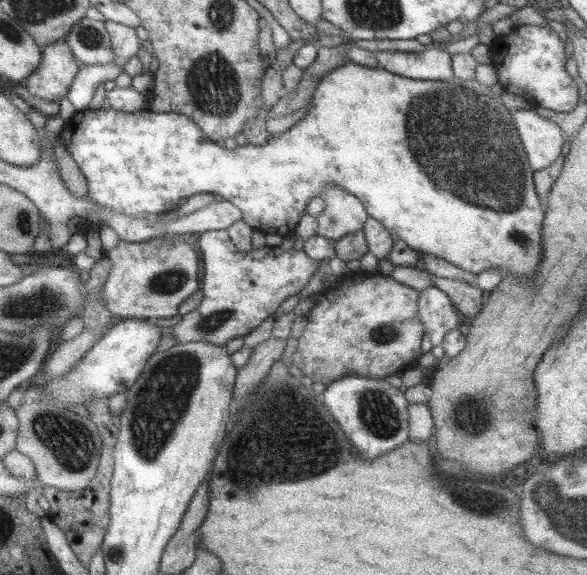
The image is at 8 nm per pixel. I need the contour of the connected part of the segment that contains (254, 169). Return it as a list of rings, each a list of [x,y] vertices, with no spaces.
[[[348,61],[338,65],[325,73],[316,86],[310,98],[308,111],[304,117],[294,126],[279,135],[273,135],[264,145],[240,145],[234,149],[226,148],[222,143],[217,143],[207,138],[207,135],[196,125],[190,117],[180,113],[158,113],[151,110],[143,110],[137,113],[124,113],[110,109],[88,109],[77,111],[60,132],[60,138],[65,144],[68,153],[73,157],[80,171],[88,182],[87,196],[93,203],[97,203],[103,209],[113,209],[113,213],[121,213],[134,218],[149,218],[158,214],[176,211],[180,207],[180,199],[192,197],[197,193],[213,193],[223,196],[230,203],[241,209],[244,221],[265,234],[280,234],[283,237],[295,232],[300,218],[306,214],[308,202],[313,197],[318,197],[327,185],[337,185],[345,189],[361,200],[369,217],[373,217],[394,235],[398,235],[412,249],[421,254],[429,254],[457,265],[466,271],[477,275],[488,268],[500,268],[503,276],[514,274],[521,280],[531,280],[539,263],[542,261],[541,251],[541,227],[545,218],[545,210],[535,190],[533,169],[521,142],[513,112],[506,109],[500,99],[487,94],[478,94],[470,88],[463,87],[454,79],[450,81],[417,80],[402,77],[389,72],[382,66],[369,67]]]

